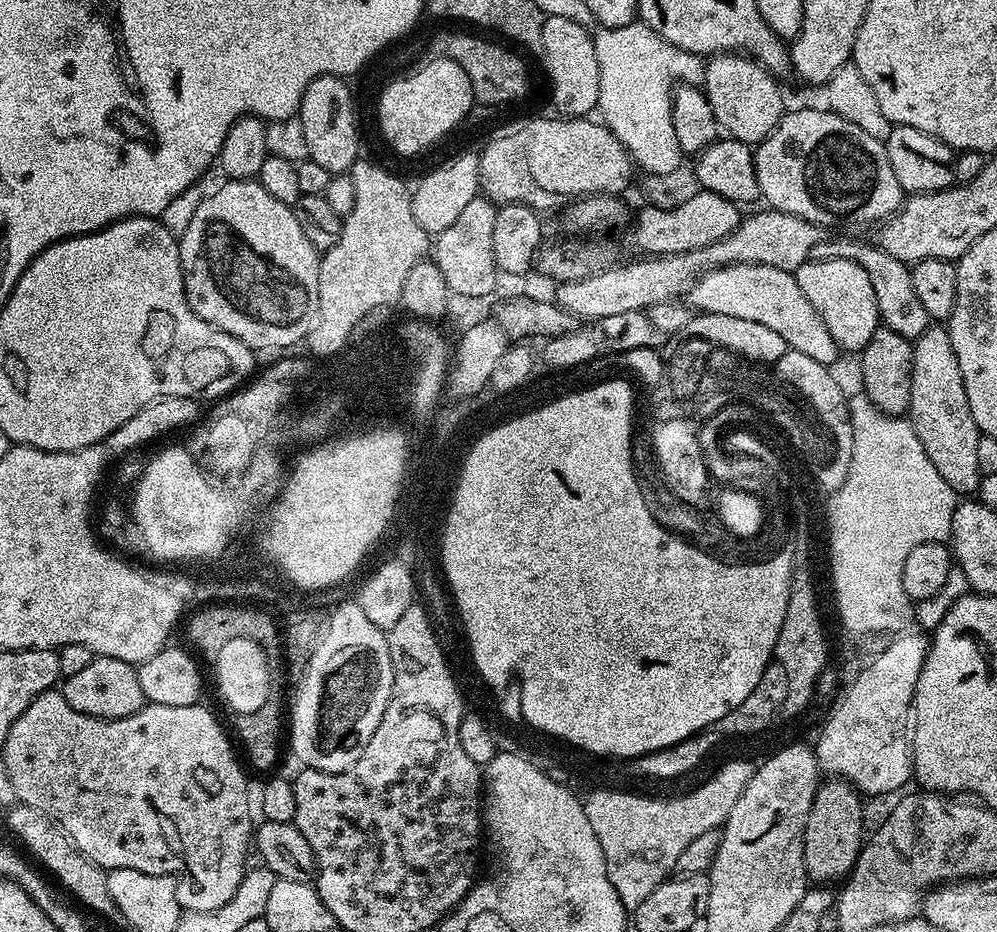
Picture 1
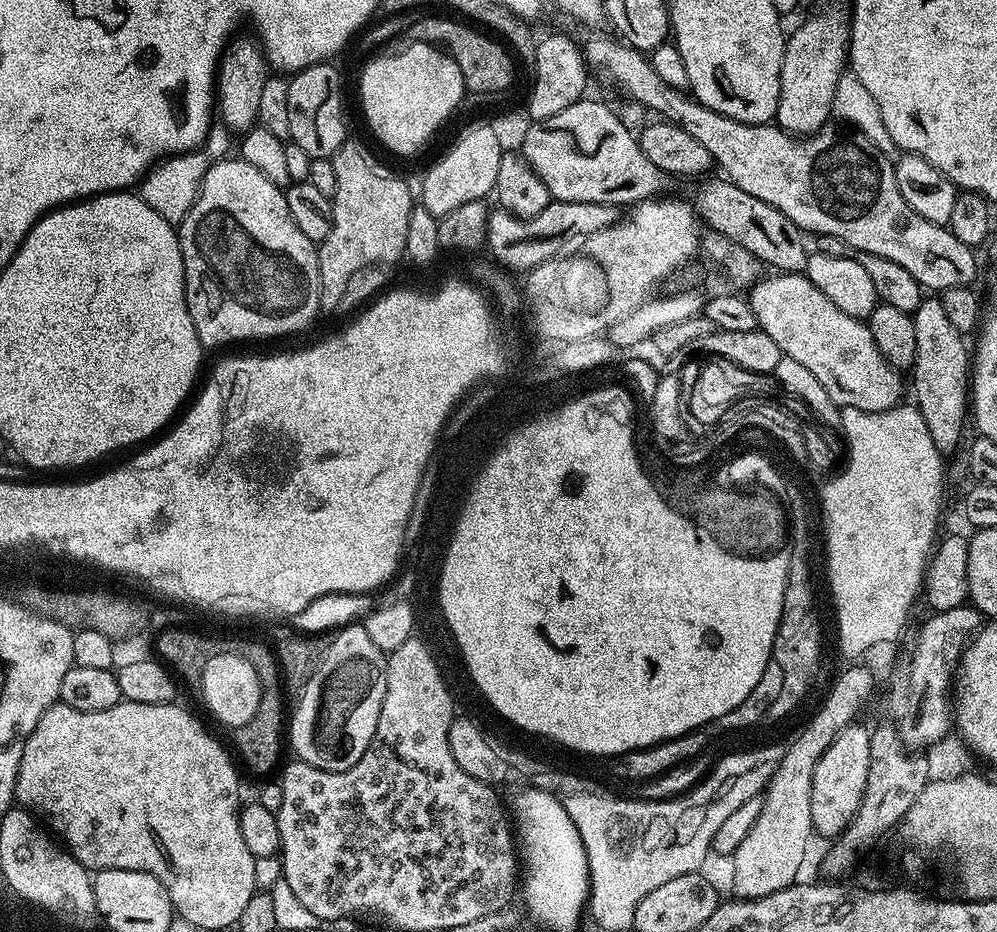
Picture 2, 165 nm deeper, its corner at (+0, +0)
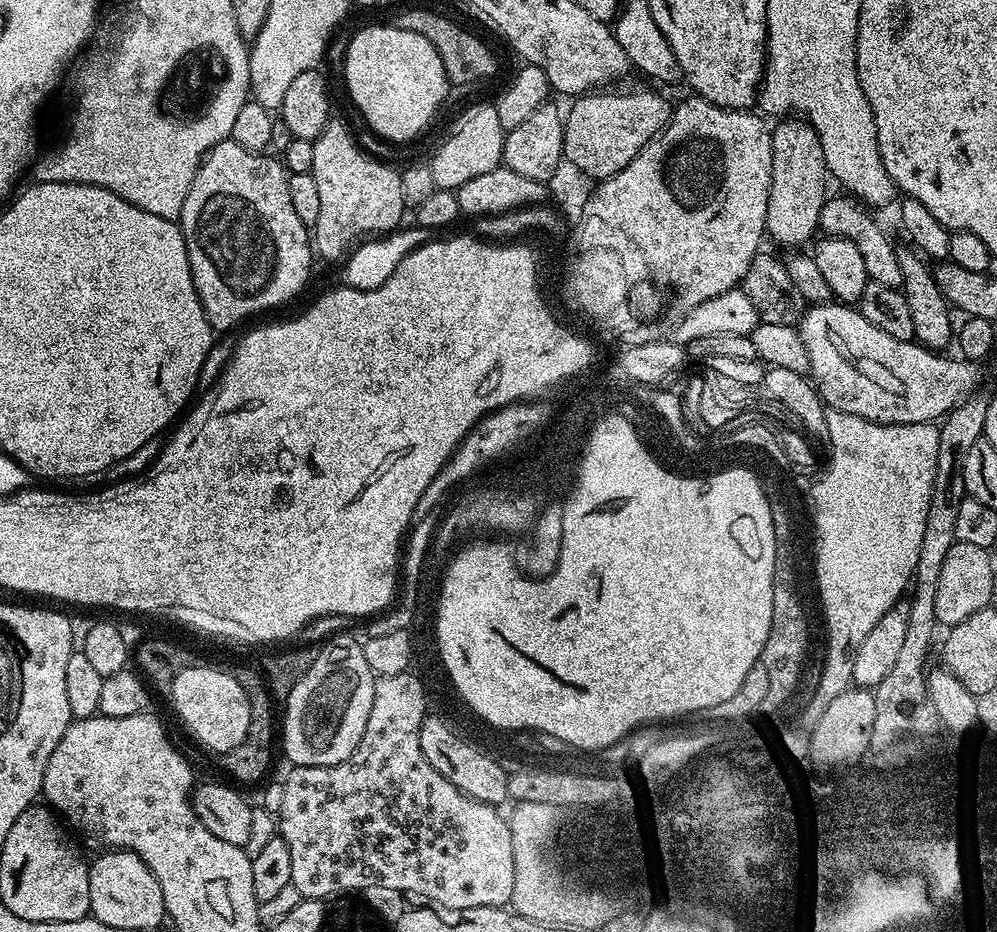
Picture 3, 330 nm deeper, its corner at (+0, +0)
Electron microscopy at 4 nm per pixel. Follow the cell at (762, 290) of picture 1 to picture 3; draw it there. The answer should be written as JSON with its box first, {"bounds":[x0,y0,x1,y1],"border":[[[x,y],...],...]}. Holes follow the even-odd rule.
{"bounds":[798,302,981,424],"border":[[[843,302],[811,305],[799,320],[798,327],[802,342],[806,342],[806,354],[810,354],[808,372],[816,385],[816,391],[820,393],[820,399],[824,401],[829,409],[845,412],[846,414],[854,414],[858,418],[866,418],[875,424],[931,424],[947,416],[948,413],[951,412],[952,409],[958,407],[963,400],[968,400],[971,396],[977,395],[979,388],[976,387],[980,384],[981,367],[977,361],[965,360],[963,358],[947,360],[944,354],[916,340],[890,338],[890,334],[886,334],[886,330],[878,330],[878,326],[874,326],[874,322],[867,320],[855,307],[849,306]]]}

